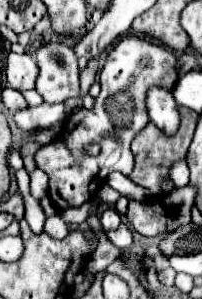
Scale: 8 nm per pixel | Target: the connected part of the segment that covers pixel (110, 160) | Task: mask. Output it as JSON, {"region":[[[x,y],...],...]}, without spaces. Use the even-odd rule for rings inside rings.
{"region":[[[134,33],[124,35],[108,53],[98,81],[102,91],[90,113],[72,113],[64,123],[64,133],[52,143],[40,147],[34,157],[36,165],[50,177],[48,197],[58,209],[78,207],[90,201],[112,171],[130,175],[134,165],[130,141],[148,125],[146,93],[152,87],[174,89],[178,81],[176,55],[172,49],[164,49],[158,41],[144,39]],[[86,143],[98,143],[102,147],[100,157],[88,157],[82,151]]]}

